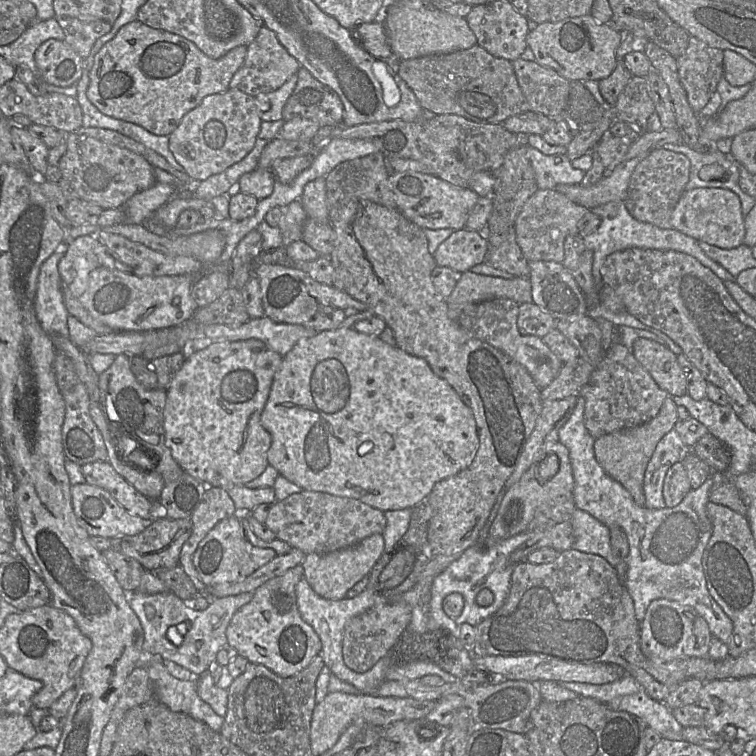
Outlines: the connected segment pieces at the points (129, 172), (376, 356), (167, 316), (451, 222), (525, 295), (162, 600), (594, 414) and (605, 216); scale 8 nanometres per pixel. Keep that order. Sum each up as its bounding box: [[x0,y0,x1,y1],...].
[[59,132,156,210],[260,327,479,512],[58,235,199,331],[389,171,480,229],[447,271,533,322],[128,591,253,675],[556,315,669,439],[583,202,736,291]]

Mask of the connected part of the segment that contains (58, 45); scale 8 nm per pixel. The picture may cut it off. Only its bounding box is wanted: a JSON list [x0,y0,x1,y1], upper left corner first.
[34,39,83,87]

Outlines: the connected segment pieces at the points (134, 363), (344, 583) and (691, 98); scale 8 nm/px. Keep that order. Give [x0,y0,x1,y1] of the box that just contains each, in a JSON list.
[[130,352,186,390],[301,534,384,600],[677,36,724,113]]

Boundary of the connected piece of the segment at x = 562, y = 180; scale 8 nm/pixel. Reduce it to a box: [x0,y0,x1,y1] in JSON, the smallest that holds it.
[527,147,585,189]

